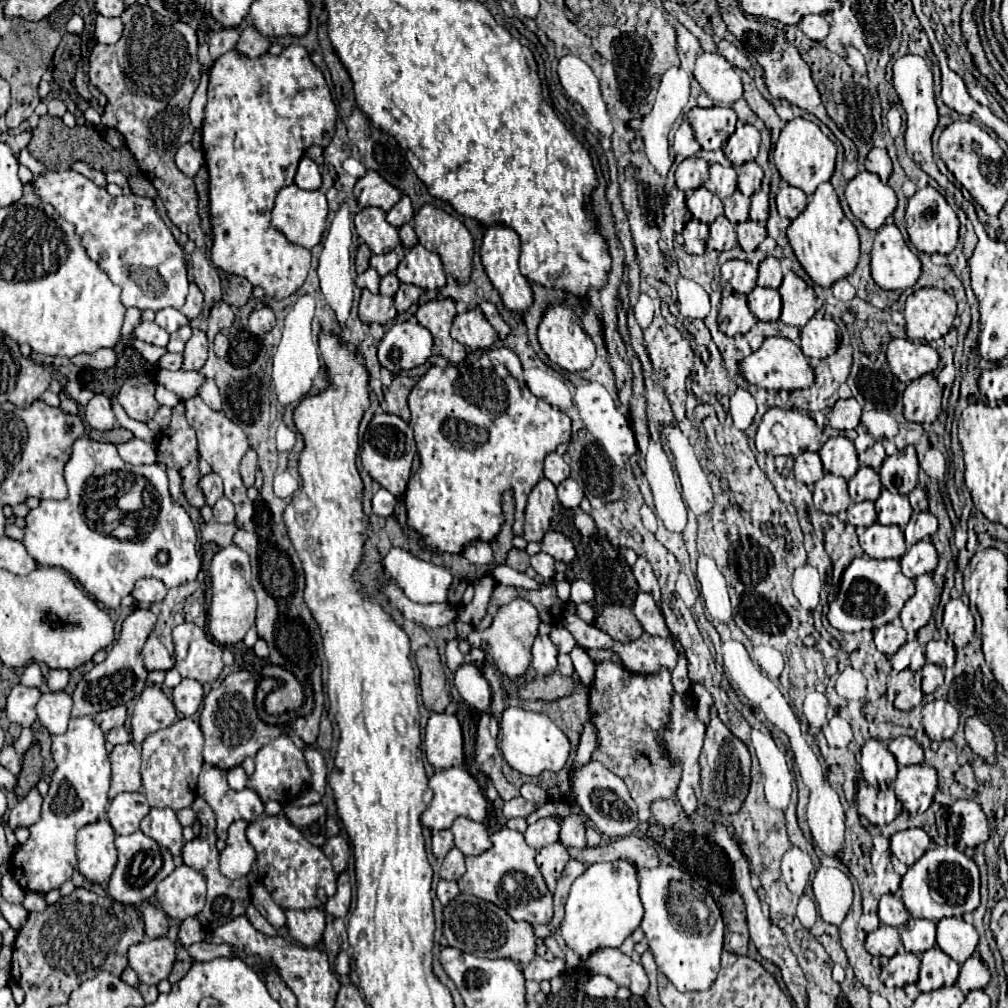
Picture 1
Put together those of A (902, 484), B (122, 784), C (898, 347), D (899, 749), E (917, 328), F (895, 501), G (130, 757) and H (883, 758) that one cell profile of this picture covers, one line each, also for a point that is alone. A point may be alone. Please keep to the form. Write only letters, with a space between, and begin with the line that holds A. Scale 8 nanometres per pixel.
A
B G
C
D
E
F
H

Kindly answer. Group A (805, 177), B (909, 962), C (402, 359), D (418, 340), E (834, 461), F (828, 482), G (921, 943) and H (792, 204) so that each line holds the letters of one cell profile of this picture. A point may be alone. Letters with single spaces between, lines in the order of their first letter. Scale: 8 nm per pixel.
A
B
C D
E
F
G
H

